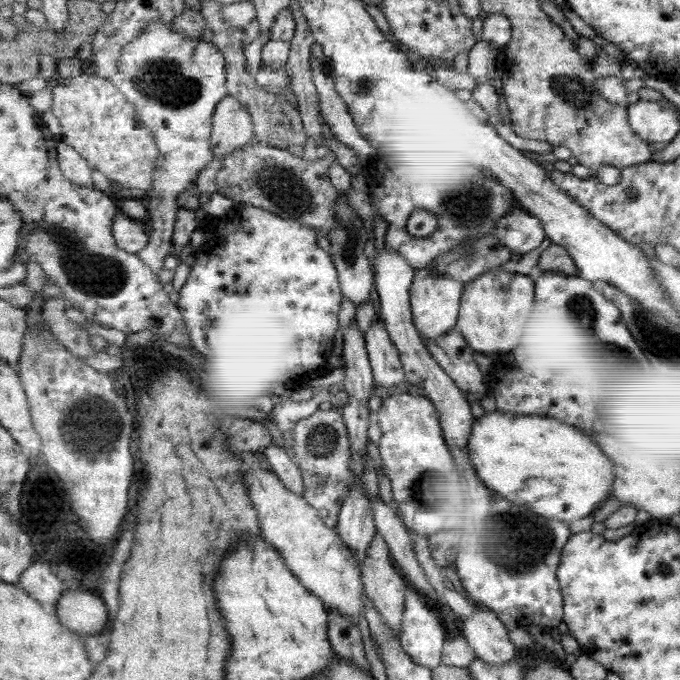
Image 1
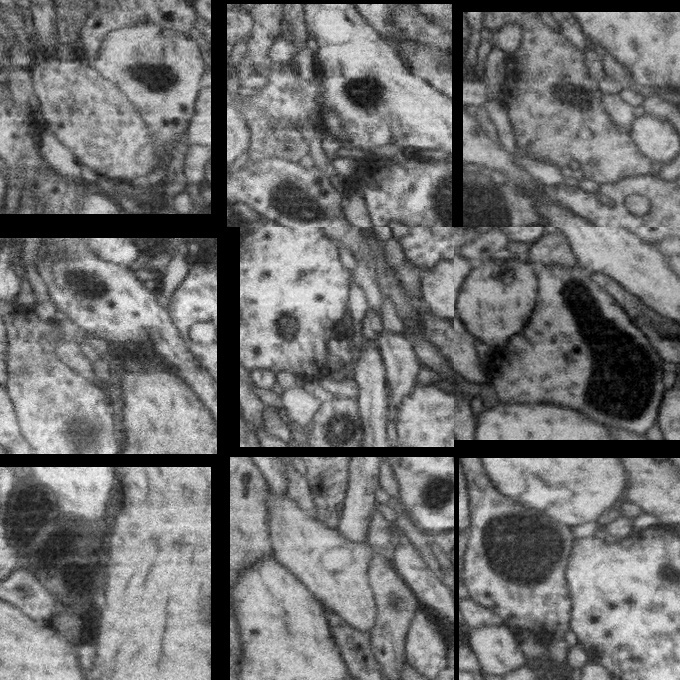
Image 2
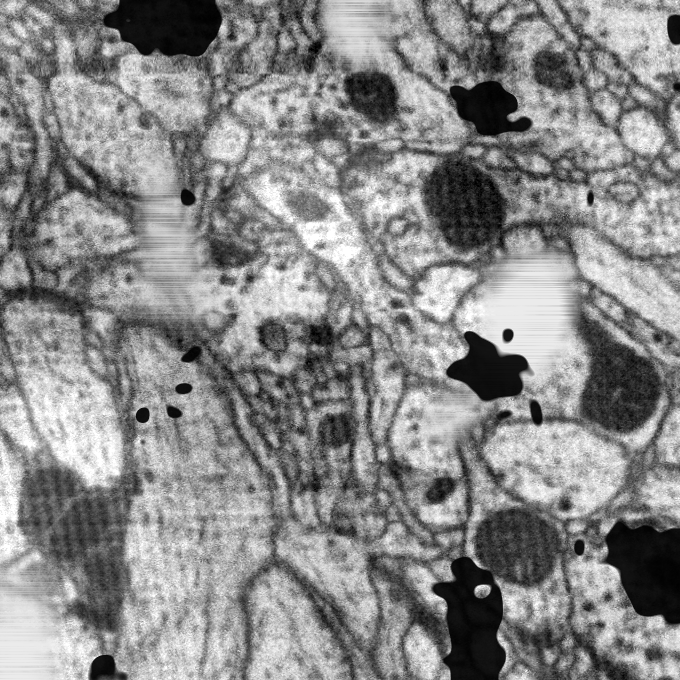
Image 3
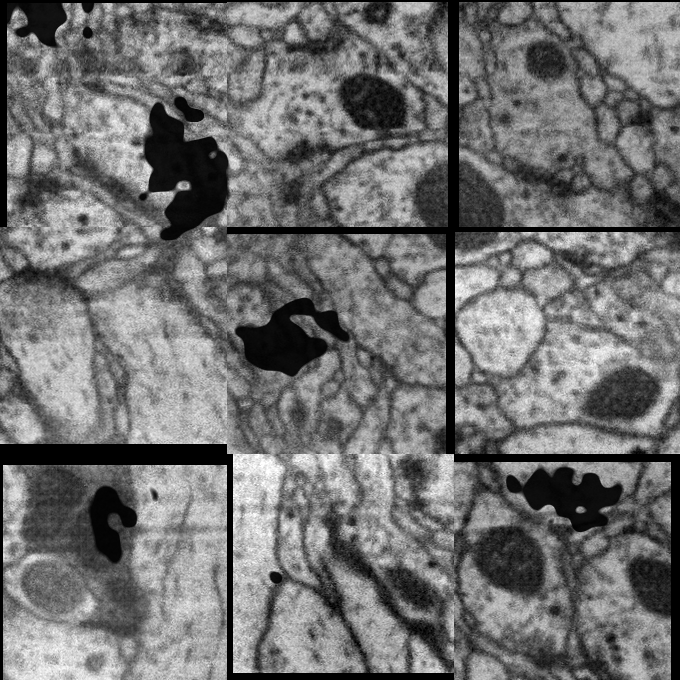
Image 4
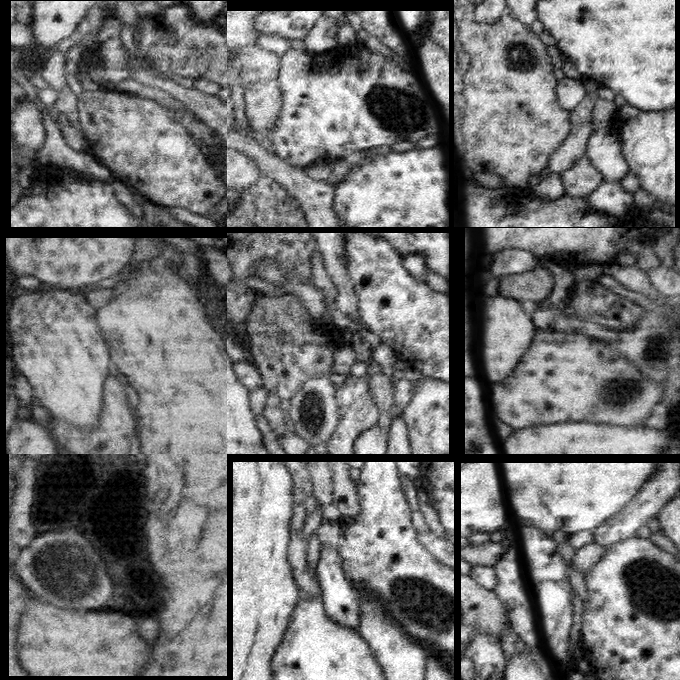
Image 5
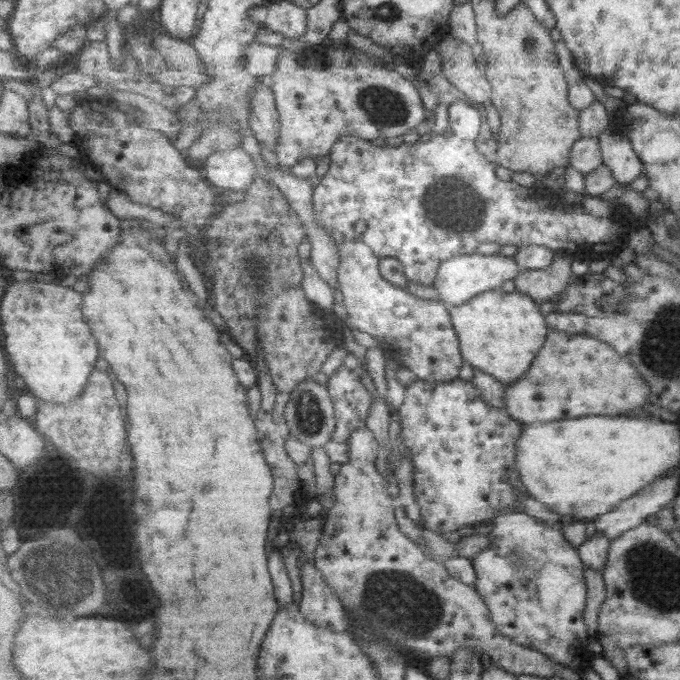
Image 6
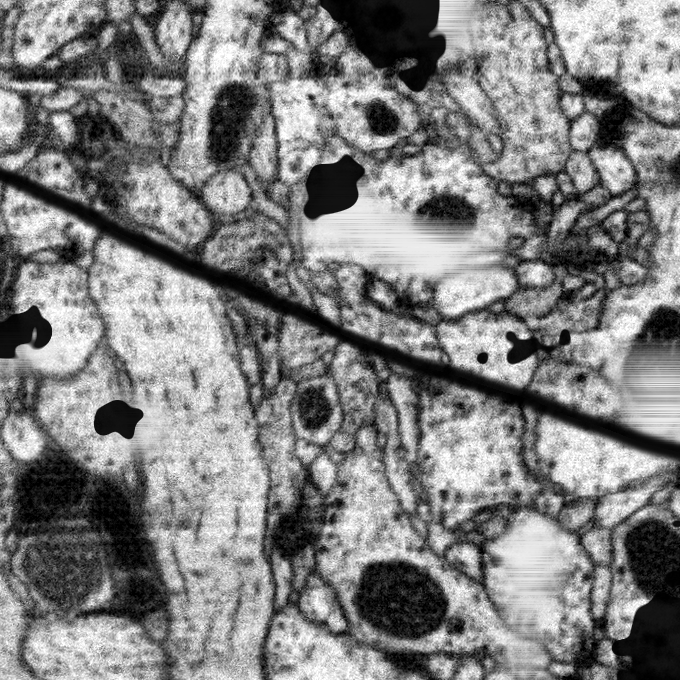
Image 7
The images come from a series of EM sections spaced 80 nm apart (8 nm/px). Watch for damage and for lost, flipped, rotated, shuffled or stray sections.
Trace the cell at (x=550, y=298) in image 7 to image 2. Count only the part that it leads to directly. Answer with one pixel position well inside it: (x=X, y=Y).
(x=555, y=249)

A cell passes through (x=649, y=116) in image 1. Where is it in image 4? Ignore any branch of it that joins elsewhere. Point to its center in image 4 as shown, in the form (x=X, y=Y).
(x=636, y=141)

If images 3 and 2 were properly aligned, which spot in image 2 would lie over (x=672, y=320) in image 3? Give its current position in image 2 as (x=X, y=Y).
(x=672, y=306)

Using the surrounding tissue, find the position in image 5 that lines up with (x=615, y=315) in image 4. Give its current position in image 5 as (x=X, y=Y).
(x=605, y=315)

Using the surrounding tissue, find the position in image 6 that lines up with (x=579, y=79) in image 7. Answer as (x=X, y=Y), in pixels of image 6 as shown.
(x=581, y=74)

